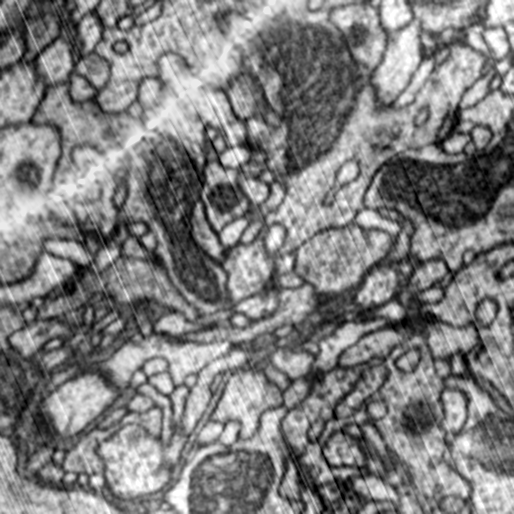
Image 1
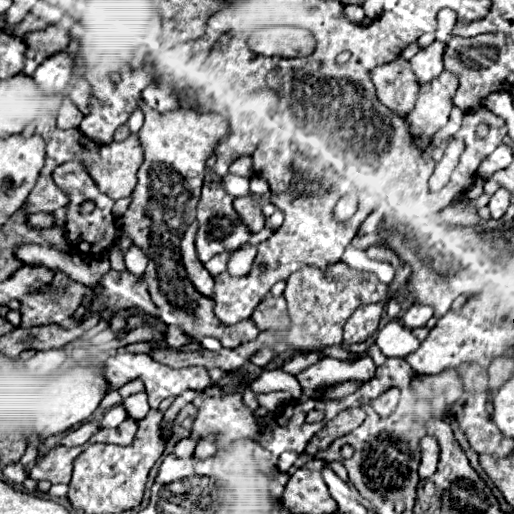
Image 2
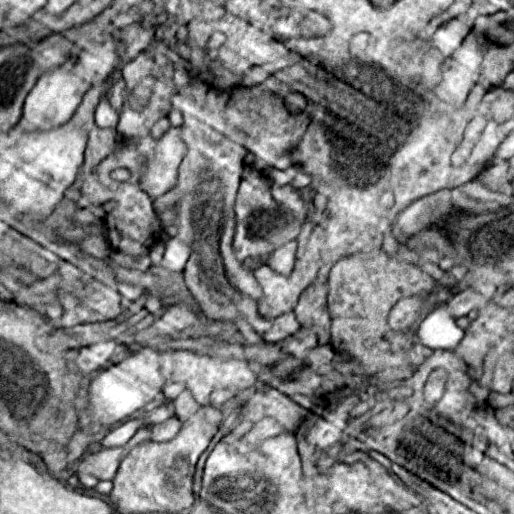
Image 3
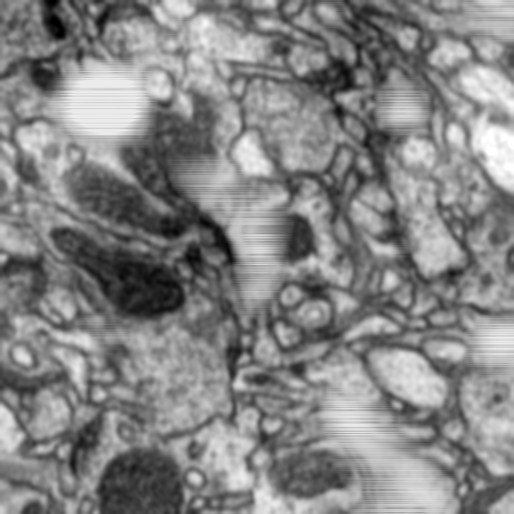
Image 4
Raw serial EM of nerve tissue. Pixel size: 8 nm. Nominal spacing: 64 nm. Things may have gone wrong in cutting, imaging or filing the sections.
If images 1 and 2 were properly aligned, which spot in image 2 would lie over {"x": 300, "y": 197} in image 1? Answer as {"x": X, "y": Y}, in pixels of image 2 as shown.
{"x": 293, "y": 231}

